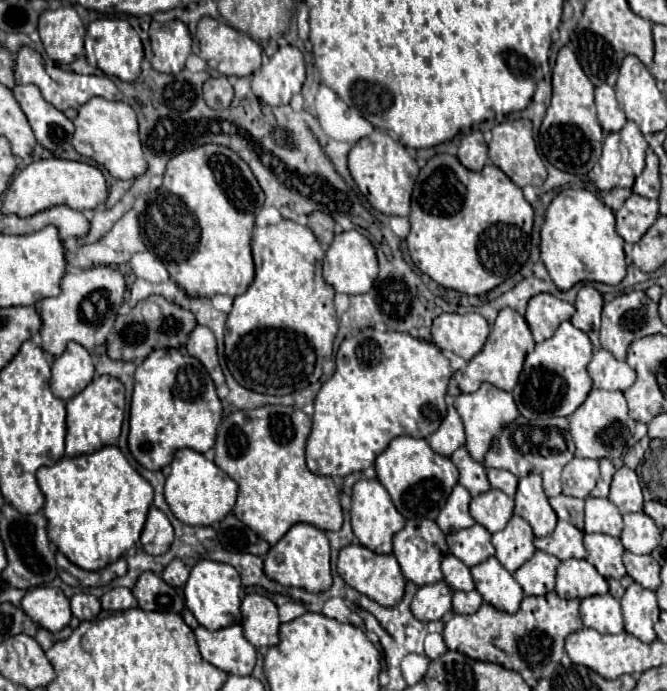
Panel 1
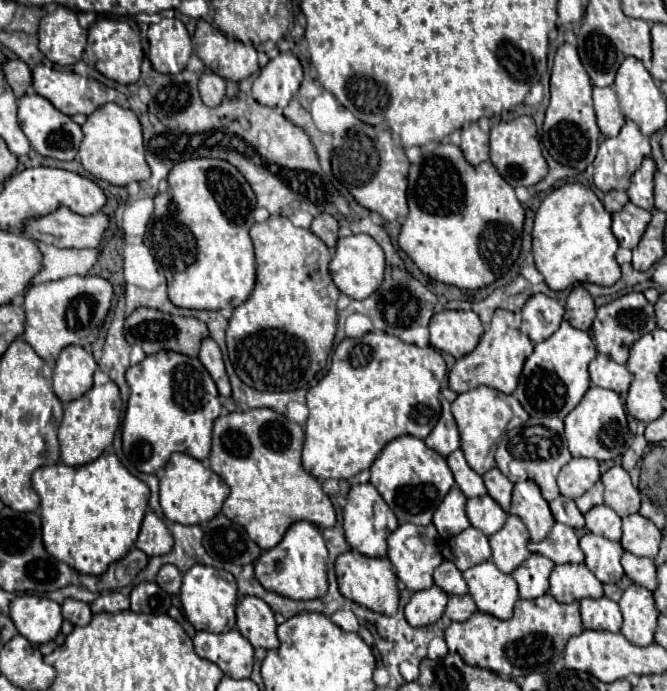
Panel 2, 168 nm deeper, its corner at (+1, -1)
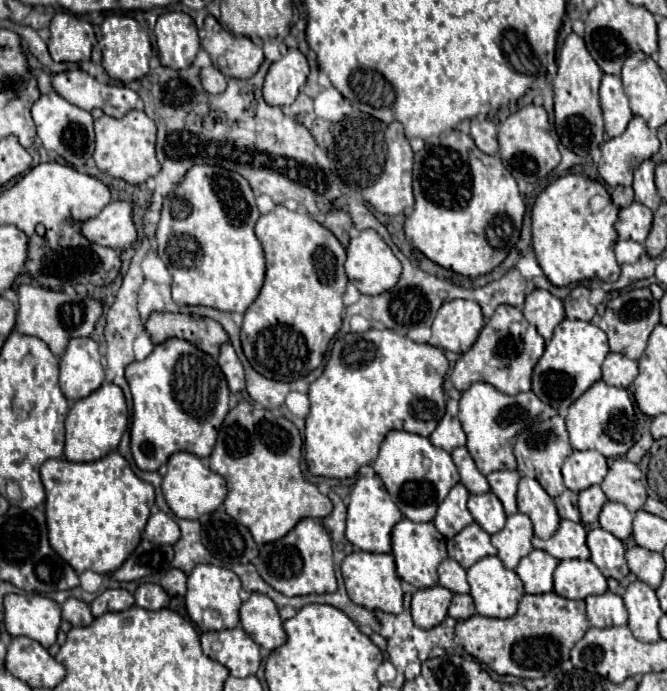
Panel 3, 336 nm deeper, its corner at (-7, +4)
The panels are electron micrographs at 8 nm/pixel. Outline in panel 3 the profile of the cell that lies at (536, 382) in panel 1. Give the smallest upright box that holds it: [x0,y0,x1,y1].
[532,320,608,414]

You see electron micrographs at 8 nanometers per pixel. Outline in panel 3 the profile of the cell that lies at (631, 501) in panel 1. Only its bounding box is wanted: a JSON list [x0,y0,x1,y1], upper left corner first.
[602,458,648,512]

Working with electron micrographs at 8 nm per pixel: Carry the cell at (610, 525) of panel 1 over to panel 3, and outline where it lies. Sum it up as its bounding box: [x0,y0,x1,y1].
[600,502,632,540]

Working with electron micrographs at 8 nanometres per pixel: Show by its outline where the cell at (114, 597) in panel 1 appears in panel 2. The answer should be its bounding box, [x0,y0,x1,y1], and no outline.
[90,591,130,613]

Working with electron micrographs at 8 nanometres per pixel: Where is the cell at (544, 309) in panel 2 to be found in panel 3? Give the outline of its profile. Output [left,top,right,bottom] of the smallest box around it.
[524,290,566,342]

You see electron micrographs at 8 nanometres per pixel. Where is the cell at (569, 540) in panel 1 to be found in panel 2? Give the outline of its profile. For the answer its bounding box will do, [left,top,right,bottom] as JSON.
[528,523,584,563]

